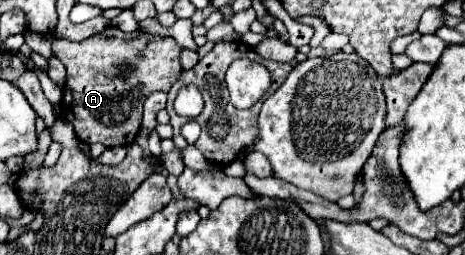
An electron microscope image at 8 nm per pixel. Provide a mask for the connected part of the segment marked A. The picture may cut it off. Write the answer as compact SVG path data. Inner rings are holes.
M107 26L103 32L93 34L81 42L55 40L53 54L67 68L61 114L75 126L77 138L87 144L133 144L141 128L143 102L147 100L147 96L157 90L169 92L169 88L183 72L183 66L179 62L181 46L173 38L147 34L143 30L123 32L115 26ZM139 54L143 54L143 58L139 58ZM123 62L131 66L125 80L123 76L119 76L119 68Z

